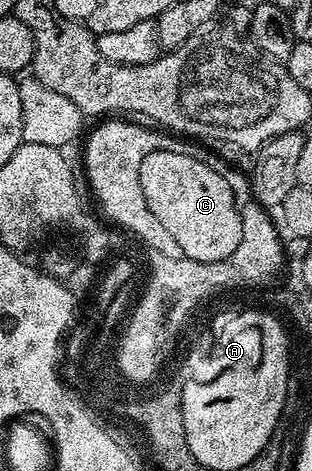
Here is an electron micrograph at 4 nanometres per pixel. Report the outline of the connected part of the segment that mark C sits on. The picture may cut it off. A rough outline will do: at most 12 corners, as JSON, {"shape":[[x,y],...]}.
{"shape":[[180,150],[142,160],[142,196],[185,259],[242,240],[232,183]]}

